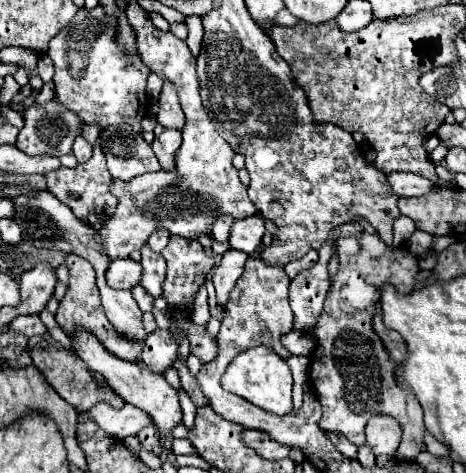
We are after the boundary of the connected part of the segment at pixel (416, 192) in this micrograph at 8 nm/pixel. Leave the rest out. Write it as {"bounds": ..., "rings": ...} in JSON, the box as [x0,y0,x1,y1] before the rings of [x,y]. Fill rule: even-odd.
{"bounds":[387,172,435,196],"rings":[[[391,172],[387,176],[387,184],[397,196],[423,196],[431,188],[435,188],[427,178],[421,178],[417,174],[405,174],[405,172]]]}

